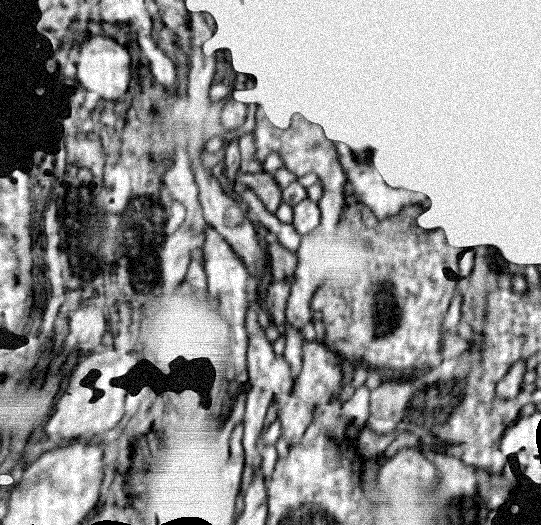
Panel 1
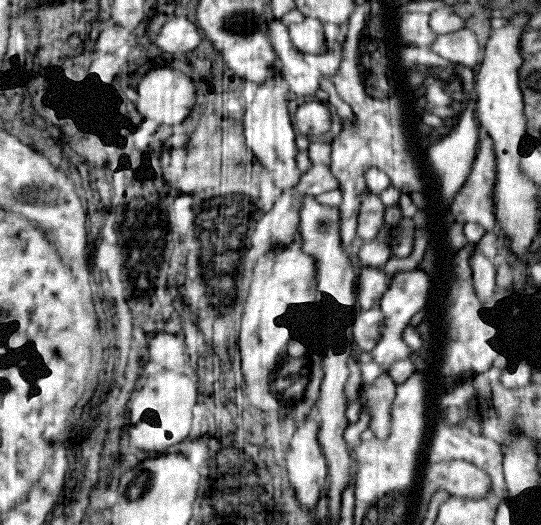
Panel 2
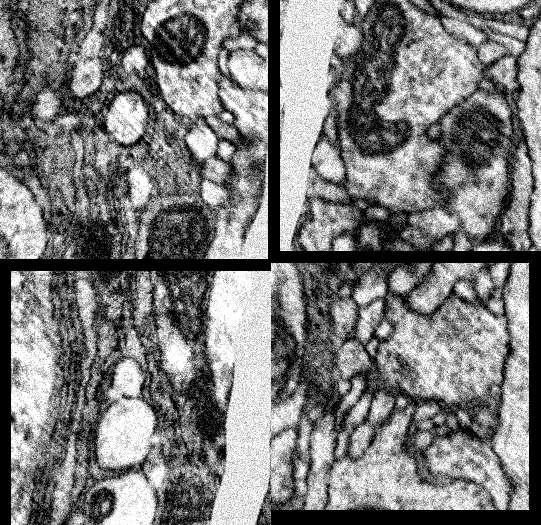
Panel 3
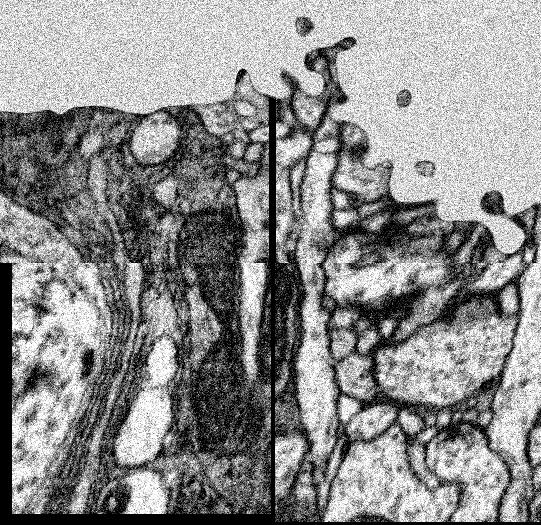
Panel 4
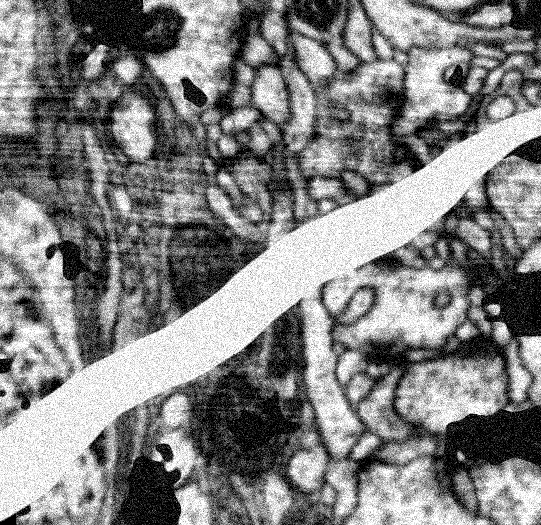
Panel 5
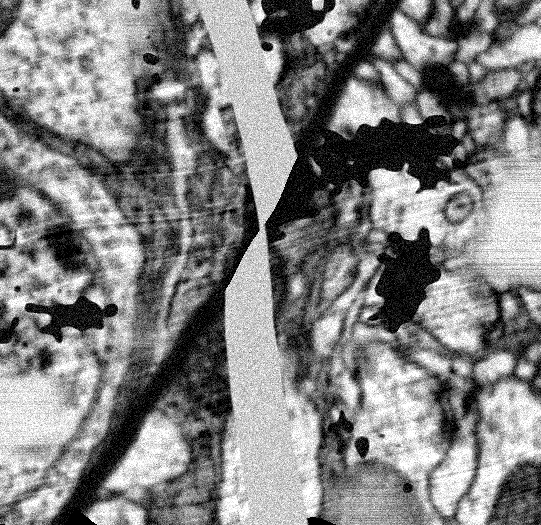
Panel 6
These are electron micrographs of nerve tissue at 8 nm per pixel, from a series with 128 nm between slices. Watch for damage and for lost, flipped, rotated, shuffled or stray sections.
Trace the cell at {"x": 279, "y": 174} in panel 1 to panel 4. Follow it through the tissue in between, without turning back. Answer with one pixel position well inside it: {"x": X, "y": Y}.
{"x": 376, "y": 223}

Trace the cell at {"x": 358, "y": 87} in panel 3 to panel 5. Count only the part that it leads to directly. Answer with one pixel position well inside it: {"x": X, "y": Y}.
{"x": 362, "y": 145}

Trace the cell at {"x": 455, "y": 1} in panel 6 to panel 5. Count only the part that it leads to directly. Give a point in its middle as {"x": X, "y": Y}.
{"x": 359, "y": 39}

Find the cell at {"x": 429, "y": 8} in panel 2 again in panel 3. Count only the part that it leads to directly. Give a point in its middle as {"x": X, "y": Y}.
{"x": 516, "y": 47}

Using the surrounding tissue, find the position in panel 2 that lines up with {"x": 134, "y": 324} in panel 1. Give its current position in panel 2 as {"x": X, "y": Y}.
{"x": 205, "y": 357}

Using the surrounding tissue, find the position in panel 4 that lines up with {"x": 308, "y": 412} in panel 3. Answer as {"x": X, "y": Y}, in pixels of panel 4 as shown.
{"x": 297, "y": 429}

